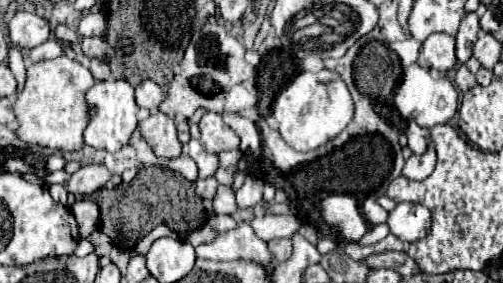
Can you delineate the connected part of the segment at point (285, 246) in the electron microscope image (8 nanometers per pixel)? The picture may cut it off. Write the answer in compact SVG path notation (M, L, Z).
M273 239L273 241L269 241L267 245L269 245L275 261L281 263L281 261L287 261L287 259L291 257L291 251L293 251L291 239Z

